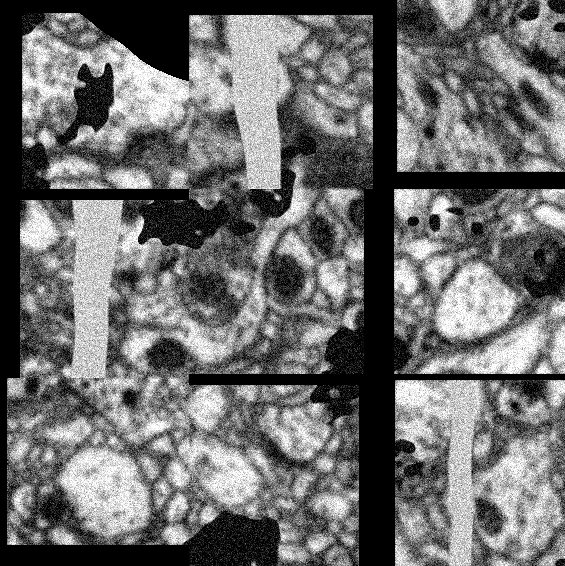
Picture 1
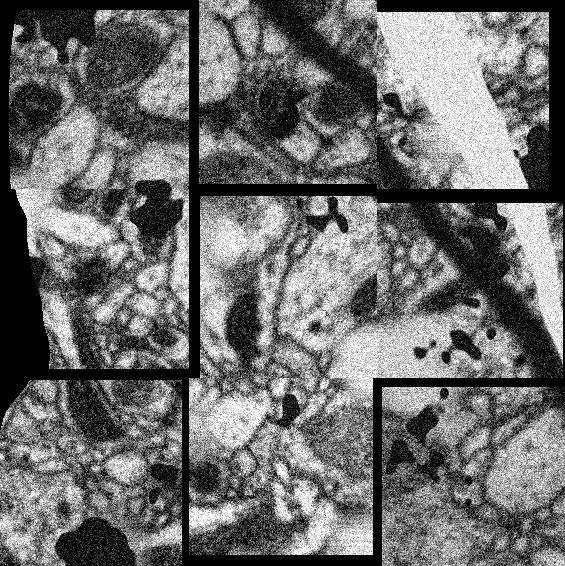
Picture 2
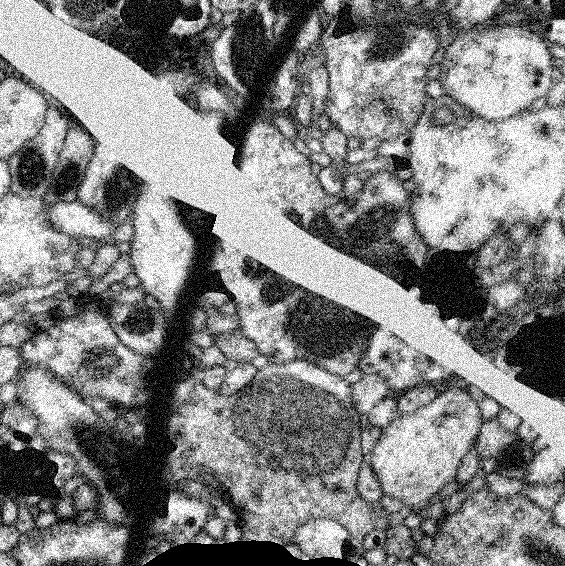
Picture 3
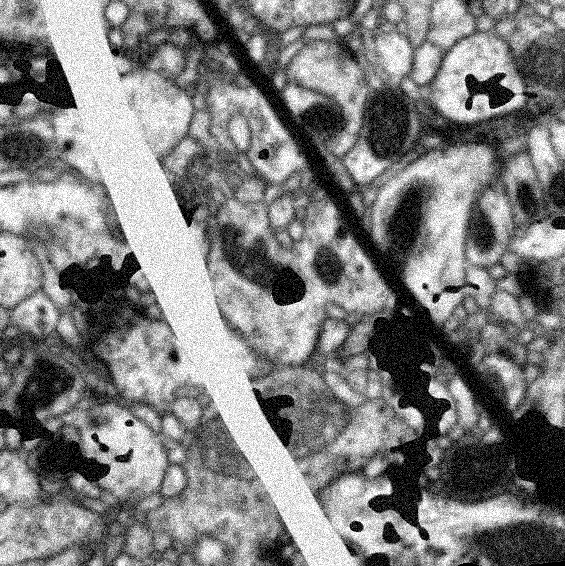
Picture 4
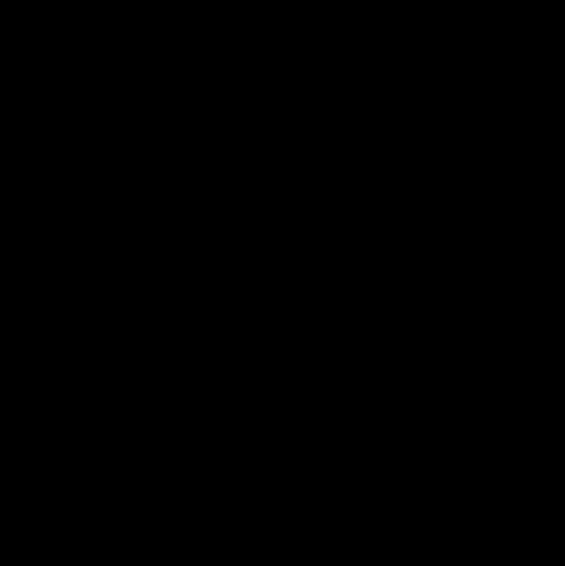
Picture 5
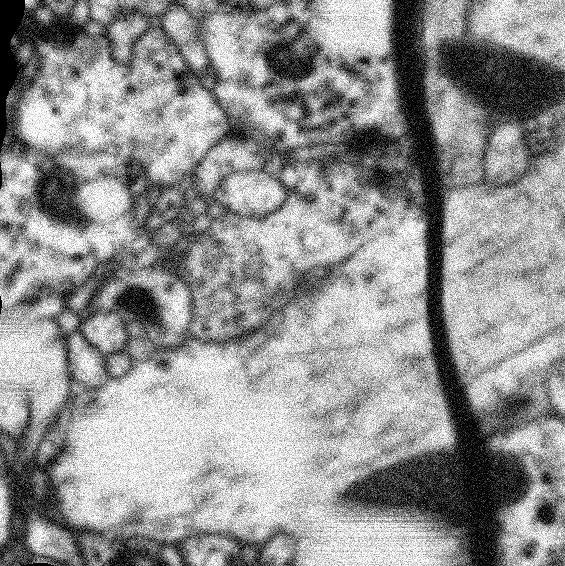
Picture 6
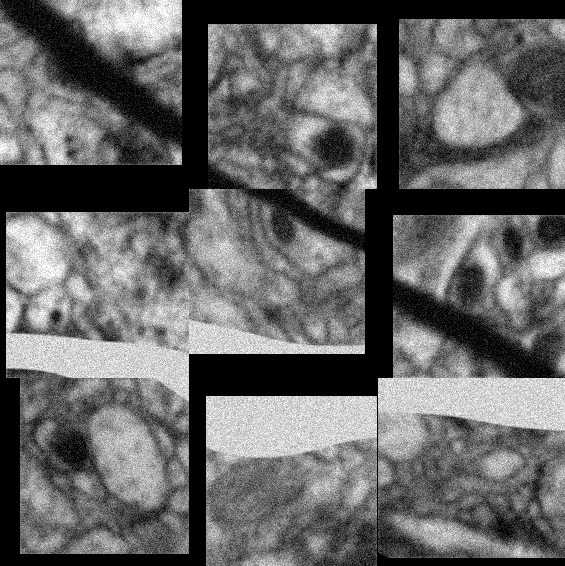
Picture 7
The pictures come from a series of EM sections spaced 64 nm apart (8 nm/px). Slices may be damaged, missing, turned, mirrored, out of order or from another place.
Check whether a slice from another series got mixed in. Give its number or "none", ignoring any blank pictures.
6

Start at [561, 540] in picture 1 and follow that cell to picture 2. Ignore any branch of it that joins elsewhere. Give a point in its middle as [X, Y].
[302, 365]

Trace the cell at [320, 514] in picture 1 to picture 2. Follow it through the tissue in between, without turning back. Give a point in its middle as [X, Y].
[126, 467]

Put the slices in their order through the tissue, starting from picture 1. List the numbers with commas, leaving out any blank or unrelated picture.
1, 7, 2, 4, 3

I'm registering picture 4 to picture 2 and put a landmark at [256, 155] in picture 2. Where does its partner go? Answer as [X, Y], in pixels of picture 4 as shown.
[407, 175]

